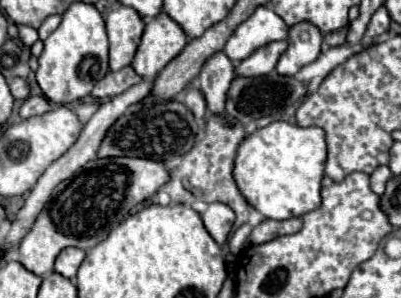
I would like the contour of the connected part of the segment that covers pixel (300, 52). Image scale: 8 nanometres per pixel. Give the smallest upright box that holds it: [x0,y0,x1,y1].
[277,23,321,75]

